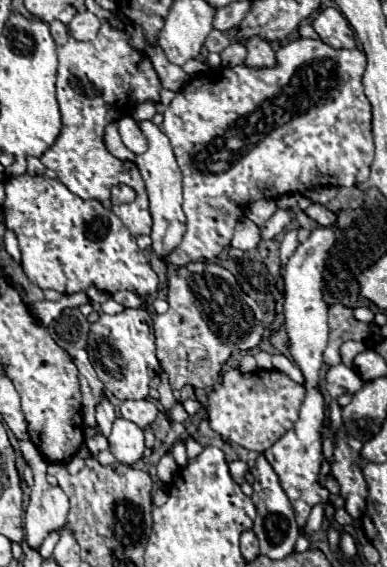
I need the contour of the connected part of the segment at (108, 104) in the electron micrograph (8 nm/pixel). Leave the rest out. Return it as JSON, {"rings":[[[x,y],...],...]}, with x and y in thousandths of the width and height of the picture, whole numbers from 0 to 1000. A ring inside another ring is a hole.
{"rings":[[[140,35],[124,42],[129,60],[150,88],[150,183],[160,198],[160,233],[140,257],[109,272],[109,289],[150,307],[150,317],[176,328],[181,339],[207,349],[258,353],[284,367],[336,406],[341,416],[388,413],[393,381],[382,370],[382,346],[372,335],[372,317],[346,286],[315,286],[295,279],[269,257],[269,222],[279,215],[310,212],[346,194],[357,180],[408,180],[413,176],[413,141],[393,109],[377,95],[351,92],[331,78],[331,60],[295,53],[279,39],[264,39],[253,63],[238,74],[191,71],[176,49]],[[326,325],[351,335],[351,353],[336,360],[289,360],[289,332]]]}

